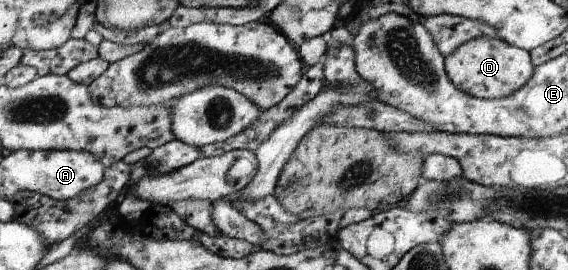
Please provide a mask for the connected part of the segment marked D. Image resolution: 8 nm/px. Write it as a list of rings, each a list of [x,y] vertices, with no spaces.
[[[482,36],[467,41],[456,52],[446,56],[447,72],[456,88],[478,98],[501,99],[512,94],[531,78],[534,71],[530,52],[509,45],[499,37]]]

